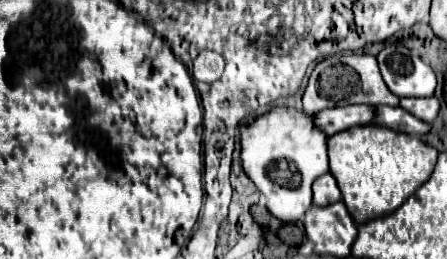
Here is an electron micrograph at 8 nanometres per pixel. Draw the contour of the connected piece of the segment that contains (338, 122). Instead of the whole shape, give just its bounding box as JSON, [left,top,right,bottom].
[316,106,376,136]

